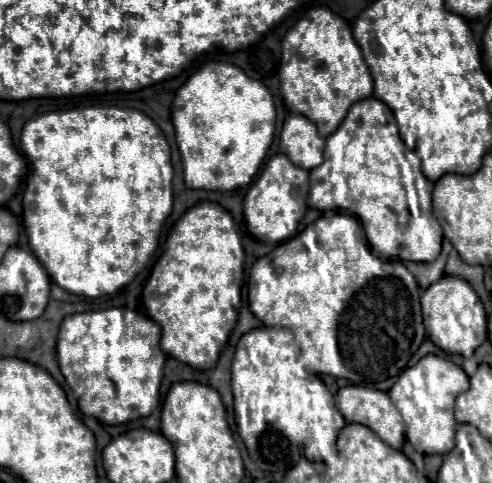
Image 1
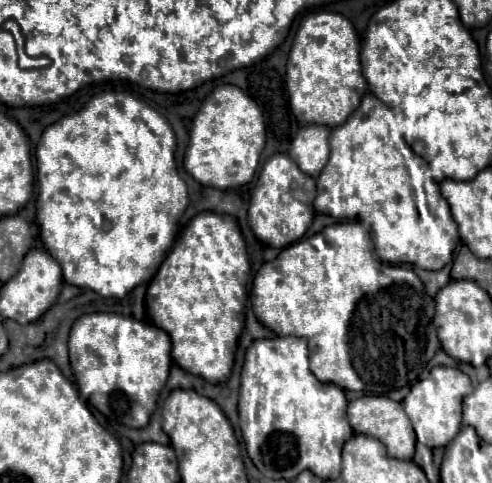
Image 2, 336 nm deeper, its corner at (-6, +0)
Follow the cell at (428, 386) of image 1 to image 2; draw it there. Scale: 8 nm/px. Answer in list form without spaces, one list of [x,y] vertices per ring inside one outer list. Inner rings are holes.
[[[434,367],[424,381],[412,385],[408,397],[402,401],[408,419],[416,431],[418,443],[434,449],[446,447],[460,431],[462,421],[462,399],[472,393],[472,383],[466,373],[458,367]]]

